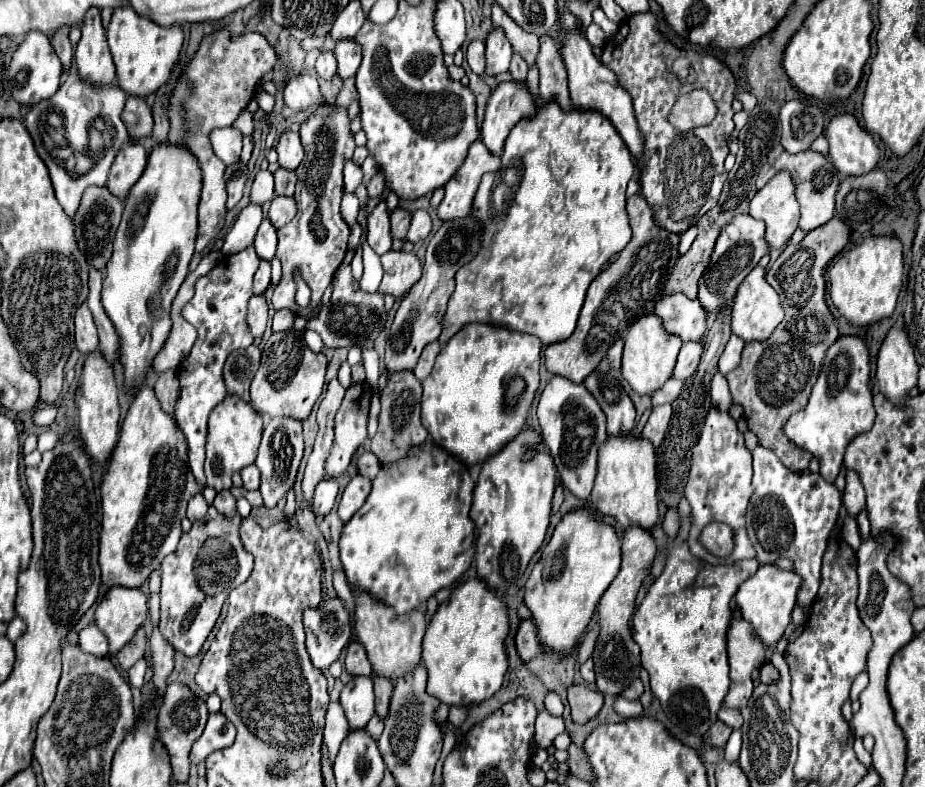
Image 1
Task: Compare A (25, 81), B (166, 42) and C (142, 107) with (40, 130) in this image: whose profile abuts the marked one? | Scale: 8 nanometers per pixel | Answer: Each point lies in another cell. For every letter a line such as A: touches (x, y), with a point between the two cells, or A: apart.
A: touches (49, 97)
B: touches (121, 88)
C: touches (122, 120)

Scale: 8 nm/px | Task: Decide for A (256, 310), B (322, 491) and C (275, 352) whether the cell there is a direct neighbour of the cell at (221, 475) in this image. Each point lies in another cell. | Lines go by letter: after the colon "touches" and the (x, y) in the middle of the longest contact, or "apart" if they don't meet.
A: apart
B: apart
C: touches (254, 409)

